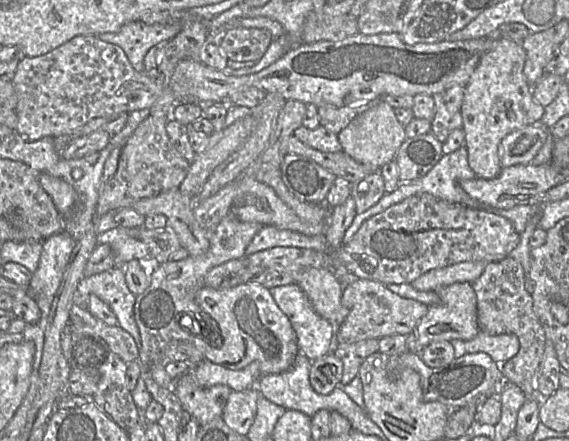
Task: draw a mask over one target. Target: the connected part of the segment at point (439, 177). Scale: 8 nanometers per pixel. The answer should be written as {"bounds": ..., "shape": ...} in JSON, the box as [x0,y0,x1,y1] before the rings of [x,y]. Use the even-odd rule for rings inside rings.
{"bounds":[343,145,482,243],"shape":[[[466,145],[461,146],[459,149],[450,154],[444,154],[440,161],[426,175],[412,181],[405,181],[403,183],[400,183],[396,190],[390,193],[386,193],[375,205],[362,213],[358,213],[355,216],[352,224],[345,231],[343,243],[350,241],[361,224],[367,219],[385,211],[394,204],[400,203],[411,196],[422,193],[428,193],[434,197],[449,202],[459,203],[466,207],[482,209],[482,205],[477,200],[471,198],[460,186],[461,181],[471,180],[476,177],[477,175],[469,166],[468,151]]]}

